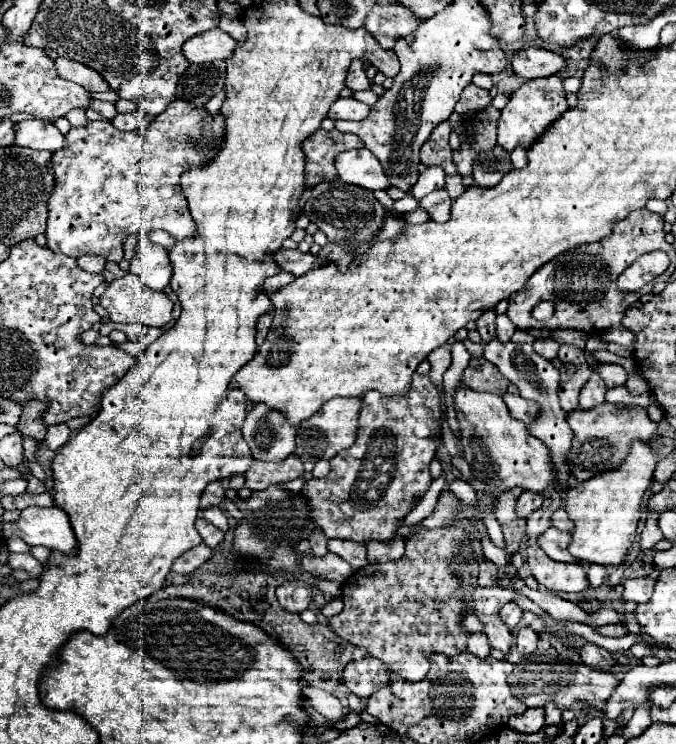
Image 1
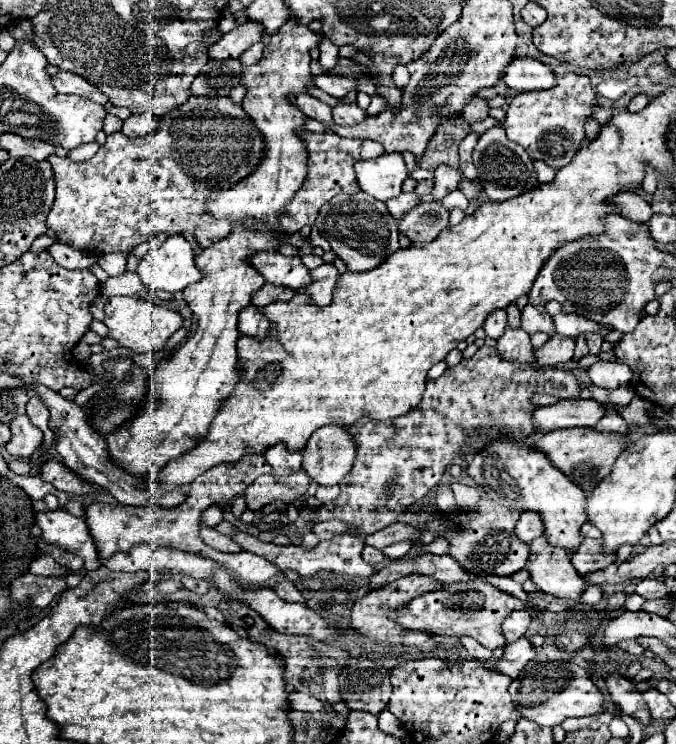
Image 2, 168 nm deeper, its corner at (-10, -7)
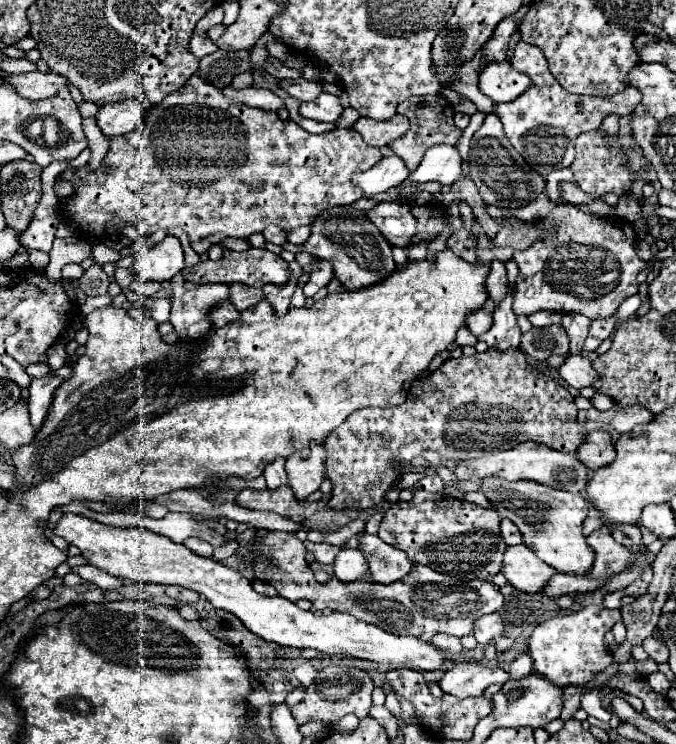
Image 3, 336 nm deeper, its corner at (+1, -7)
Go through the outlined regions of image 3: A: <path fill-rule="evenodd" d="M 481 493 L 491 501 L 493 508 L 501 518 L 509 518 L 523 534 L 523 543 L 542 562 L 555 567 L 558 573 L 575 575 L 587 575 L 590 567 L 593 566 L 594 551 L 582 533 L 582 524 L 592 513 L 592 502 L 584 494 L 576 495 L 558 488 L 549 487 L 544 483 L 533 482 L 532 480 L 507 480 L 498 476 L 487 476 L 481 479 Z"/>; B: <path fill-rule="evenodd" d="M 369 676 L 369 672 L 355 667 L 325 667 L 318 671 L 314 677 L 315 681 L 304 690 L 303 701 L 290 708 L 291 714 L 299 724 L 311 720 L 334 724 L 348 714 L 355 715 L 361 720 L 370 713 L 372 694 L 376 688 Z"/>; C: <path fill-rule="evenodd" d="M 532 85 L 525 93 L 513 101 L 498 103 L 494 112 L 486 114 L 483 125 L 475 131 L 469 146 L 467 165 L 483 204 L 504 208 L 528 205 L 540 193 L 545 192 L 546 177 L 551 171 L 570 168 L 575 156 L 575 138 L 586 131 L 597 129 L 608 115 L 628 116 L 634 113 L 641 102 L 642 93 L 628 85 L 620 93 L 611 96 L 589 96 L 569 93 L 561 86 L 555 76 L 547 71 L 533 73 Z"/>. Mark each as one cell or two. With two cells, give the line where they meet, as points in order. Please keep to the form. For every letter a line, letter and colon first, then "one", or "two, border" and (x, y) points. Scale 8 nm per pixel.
A: one
B: one
C: two, border (494, 112), (511, 146), (545, 178)

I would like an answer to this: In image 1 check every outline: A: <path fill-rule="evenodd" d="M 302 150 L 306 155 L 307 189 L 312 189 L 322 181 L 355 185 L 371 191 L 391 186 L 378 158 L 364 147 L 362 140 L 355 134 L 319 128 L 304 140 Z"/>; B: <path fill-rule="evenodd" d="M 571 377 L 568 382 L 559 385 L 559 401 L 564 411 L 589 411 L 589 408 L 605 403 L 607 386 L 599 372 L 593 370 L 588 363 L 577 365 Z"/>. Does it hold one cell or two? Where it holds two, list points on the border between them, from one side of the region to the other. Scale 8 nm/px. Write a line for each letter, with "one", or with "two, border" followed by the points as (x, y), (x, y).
A: two, border (363, 147), (346, 149), (334, 159), (334, 169), (338, 181)
B: two, border (592, 369), (578, 394), (578, 408)

